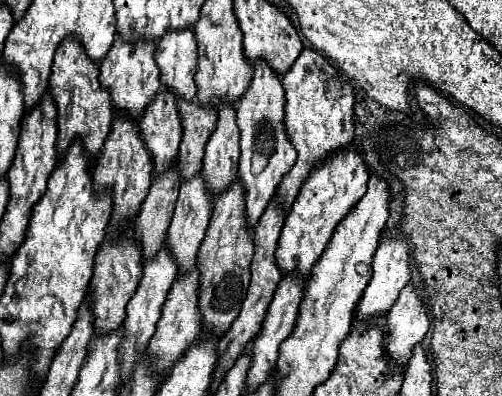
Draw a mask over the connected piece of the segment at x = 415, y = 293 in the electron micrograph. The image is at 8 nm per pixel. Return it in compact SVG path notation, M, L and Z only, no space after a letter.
M409 283L403 287L395 307L387 311L387 331L391 333L387 351L401 367L407 365L411 349L425 337L429 329L429 317L419 293L421 287Z

